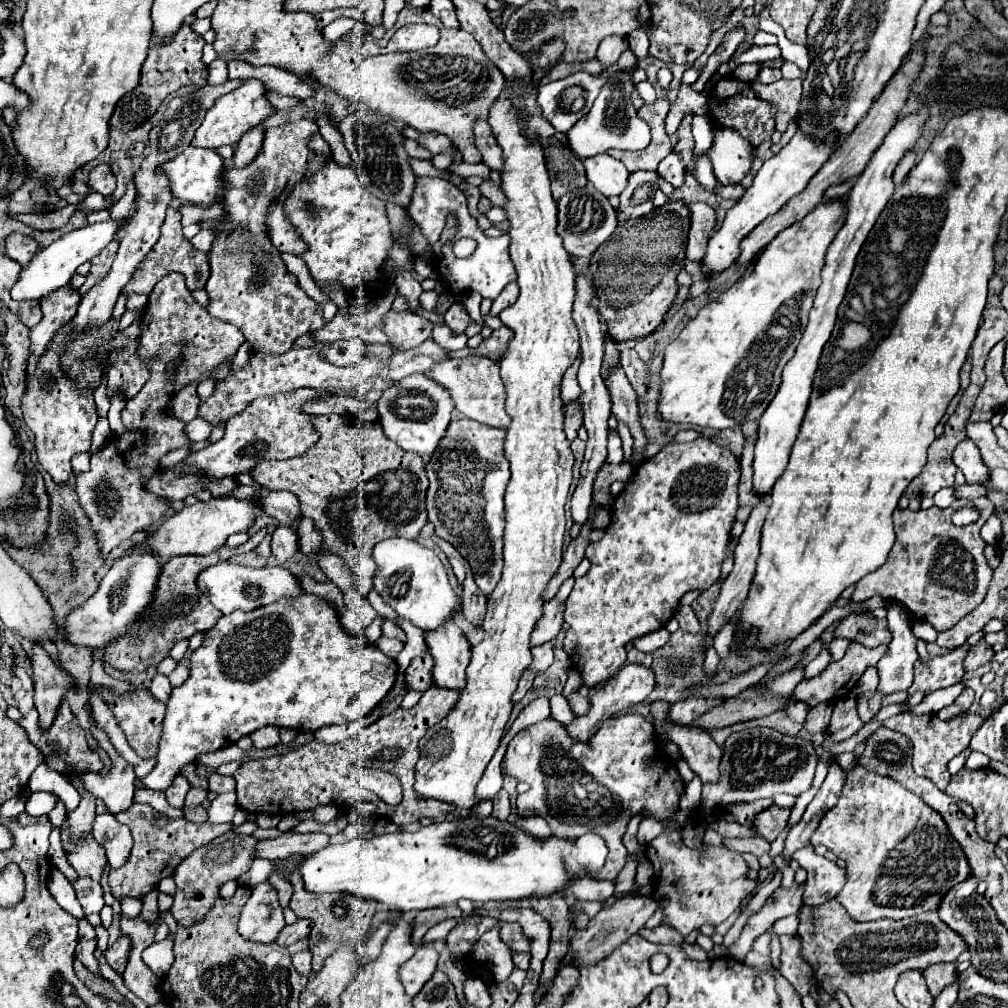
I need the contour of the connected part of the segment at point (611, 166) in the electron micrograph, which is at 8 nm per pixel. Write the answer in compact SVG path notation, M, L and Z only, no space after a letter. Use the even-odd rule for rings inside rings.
M600 154L584 160L584 168L588 182L592 182L594 188L604 196L620 196L628 184L630 172L610 154Z

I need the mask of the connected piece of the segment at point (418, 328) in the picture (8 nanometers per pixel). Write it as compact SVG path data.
M390 310L382 322L384 334L390 338L390 342L394 342L402 350L414 348L432 336L432 322L410 310L406 312Z

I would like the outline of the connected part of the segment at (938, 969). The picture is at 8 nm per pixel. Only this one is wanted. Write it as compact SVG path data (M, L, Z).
M934 964L924 970L924 978L928 984L928 990L938 996L942 988L950 986L956 980L956 964Z

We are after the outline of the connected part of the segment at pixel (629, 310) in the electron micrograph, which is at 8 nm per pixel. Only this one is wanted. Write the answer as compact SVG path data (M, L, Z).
M668 202L642 218L620 224L610 240L592 254L588 270L598 290L598 314L606 322L606 334L612 340L646 338L664 322L678 292L676 276L684 268L688 230L686 204Z

